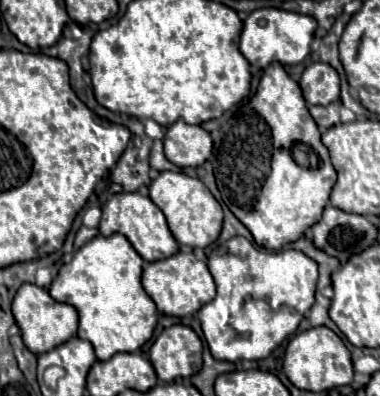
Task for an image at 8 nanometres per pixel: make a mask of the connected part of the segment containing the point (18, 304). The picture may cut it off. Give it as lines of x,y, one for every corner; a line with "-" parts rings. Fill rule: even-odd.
24,283
14,301
12,301
12,313
14,313
14,319
22,331
22,339
24,339
24,345
34,353
34,355
40,355
40,353
46,353
62,343
66,343
70,337
76,335
76,329
78,329
78,313
74,307
70,305
64,305
64,303
58,303
50,297
50,293
38,285
32,285
32,283

